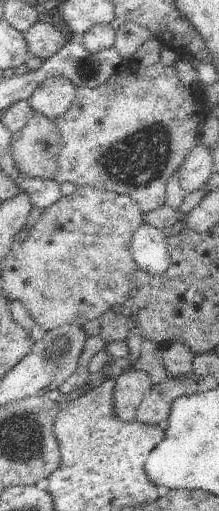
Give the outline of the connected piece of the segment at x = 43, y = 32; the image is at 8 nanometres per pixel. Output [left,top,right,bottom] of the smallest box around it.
[24,21,67,61]

